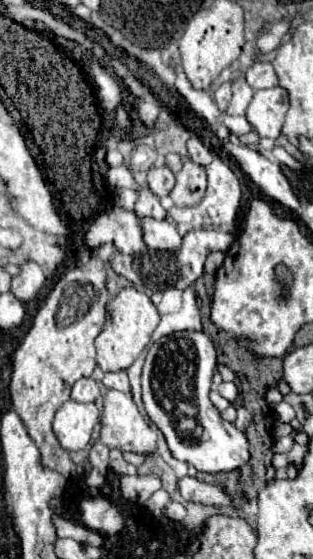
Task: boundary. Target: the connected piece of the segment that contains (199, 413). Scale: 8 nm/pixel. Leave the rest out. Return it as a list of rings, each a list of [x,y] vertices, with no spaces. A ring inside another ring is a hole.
[[[180,331],[162,337],[150,347],[142,371],[142,401],[150,421],[162,431],[170,453],[178,461],[194,465],[204,473],[234,471],[250,459],[246,435],[232,423],[226,425],[208,399],[214,367],[216,349],[210,337],[204,331]]]

